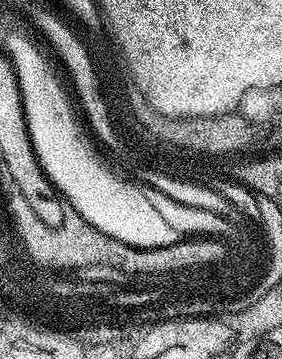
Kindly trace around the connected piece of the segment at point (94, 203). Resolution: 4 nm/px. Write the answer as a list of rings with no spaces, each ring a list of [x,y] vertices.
[[[24,121],[25,130],[28,133],[29,144],[32,145],[33,157],[40,174],[46,175],[50,183],[60,192],[61,198],[68,201],[88,220],[91,225],[99,229],[105,229],[114,235],[122,243],[136,242],[147,246],[161,246],[169,243],[178,243],[178,231],[158,215],[158,211],[151,205],[150,199],[146,199],[144,189],[139,184],[125,179],[123,176],[115,177],[106,166],[100,162],[98,153],[88,153],[89,138],[80,134],[81,126],[78,121]]]

